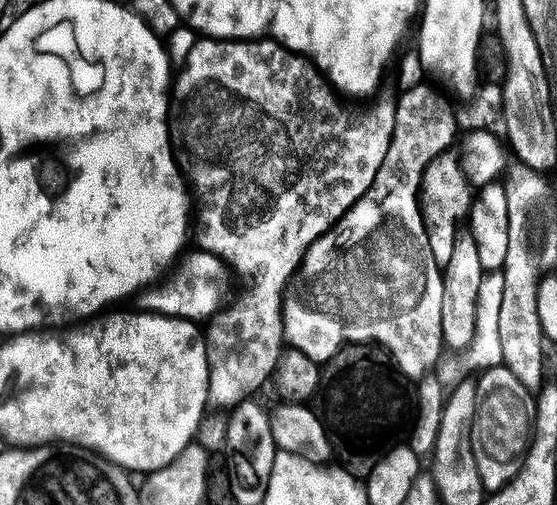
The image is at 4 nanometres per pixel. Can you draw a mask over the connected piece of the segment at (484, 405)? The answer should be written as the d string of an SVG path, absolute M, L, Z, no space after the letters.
M506 365L486 368L482 372L483 376L478 376L477 386L479 395L477 397L477 413L475 414L475 424L471 426L471 444L473 445L473 453L475 455L528 455L531 452L531 444L535 438L535 409L537 406L536 396L526 387L517 377L517 373L513 373Z

